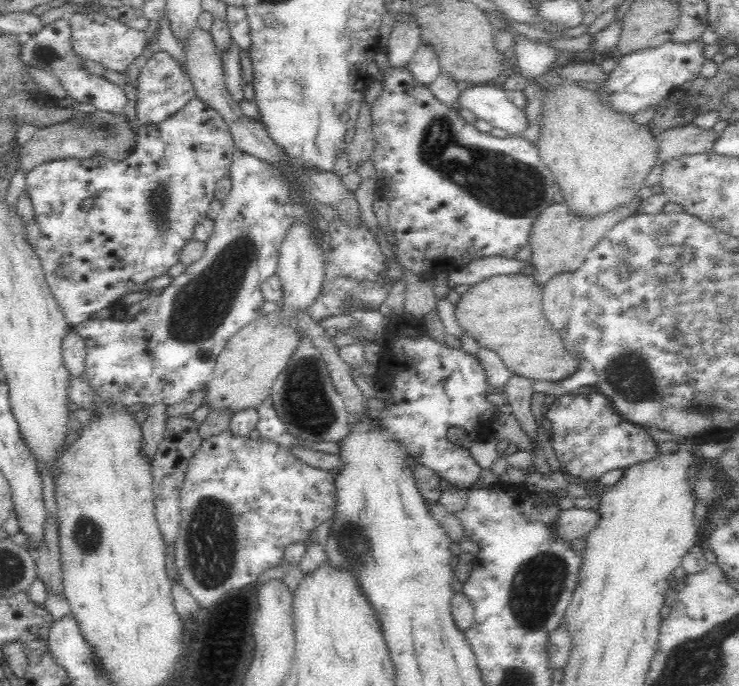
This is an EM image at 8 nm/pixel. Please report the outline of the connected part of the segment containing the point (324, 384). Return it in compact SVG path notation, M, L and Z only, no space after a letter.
M301 336L298 350L294 352L286 370L276 377L270 390L274 408L278 417L288 433L296 435L302 442L307 444L313 442L339 443L353 434L353 424L350 421L343 398L335 391L333 382L328 373L328 367L322 359L319 350L313 346L311 341Z

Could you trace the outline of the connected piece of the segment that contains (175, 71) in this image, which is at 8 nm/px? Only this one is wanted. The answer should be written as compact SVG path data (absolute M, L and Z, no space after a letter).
M155 49L136 78L136 112L141 125L153 125L166 120L171 114L197 98L196 87L192 84L187 65L180 63L170 51Z

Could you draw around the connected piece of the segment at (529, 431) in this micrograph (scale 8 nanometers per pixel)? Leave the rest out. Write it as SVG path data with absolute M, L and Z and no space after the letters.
M511 374L504 388L504 401L512 408L511 415L517 418L522 431L533 439L538 437L537 422L530 411L532 396L534 396L535 382L522 375Z

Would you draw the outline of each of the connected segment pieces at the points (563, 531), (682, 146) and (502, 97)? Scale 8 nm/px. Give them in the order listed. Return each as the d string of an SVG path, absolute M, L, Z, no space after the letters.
M572 507L562 510L562 514L558 516L558 520L556 521L558 521L556 533L562 539L572 541L586 536L594 530L596 524L600 522L600 510Z
M694 123L669 128L655 135L657 157L665 161L682 155L710 151L720 134L712 128L699 128Z
M476 85L461 91L457 106L500 128L509 136L523 135L530 126L528 113L506 97L505 89L495 85Z

